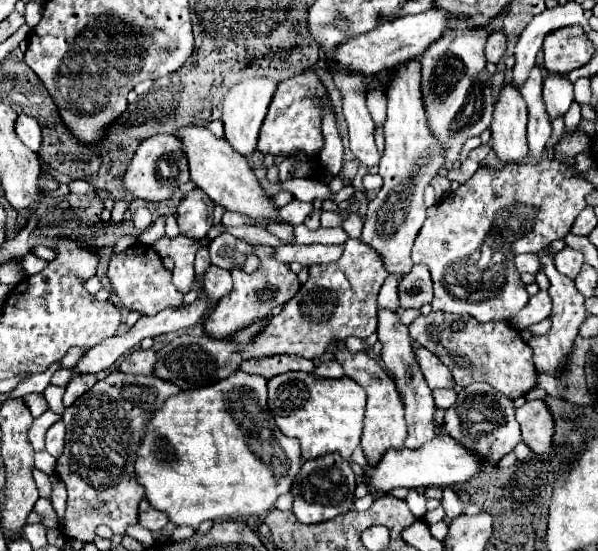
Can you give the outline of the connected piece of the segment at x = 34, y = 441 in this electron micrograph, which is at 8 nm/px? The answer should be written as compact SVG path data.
M47 409L41 417L37 417L35 421L33 421L33 425L31 425L31 429L29 429L29 441L31 441L31 445L35 447L35 451L43 451L45 449L45 433L47 433L47 429L55 423L55 421L59 421L61 419L61 415L57 415L57 413L53 413L51 409Z

